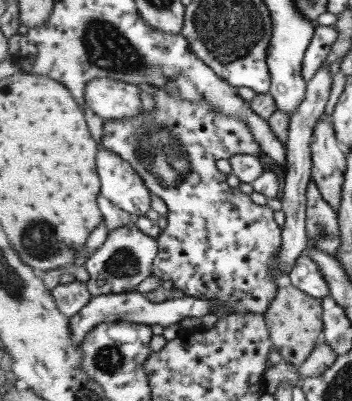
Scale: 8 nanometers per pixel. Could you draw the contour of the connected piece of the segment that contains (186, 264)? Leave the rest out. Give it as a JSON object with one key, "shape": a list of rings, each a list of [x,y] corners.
{"shape":[[[153,87],[155,106],[151,111],[144,111],[138,116],[132,118],[125,118],[124,120],[106,120],[104,123],[104,134],[102,135],[102,146],[111,150],[113,153],[119,154],[124,160],[138,171],[138,174],[145,179],[146,186],[149,191],[164,200],[168,206],[167,219],[168,226],[161,232],[157,238],[160,242],[160,253],[157,254],[156,260],[153,262],[154,277],[159,277],[160,280],[168,282],[171,280],[175,293],[204,298],[210,302],[216,302],[218,307],[212,311],[212,314],[218,315],[219,318],[226,318],[230,314],[266,314],[269,307],[272,305],[274,298],[280,288],[288,282],[288,275],[282,273],[279,268],[275,268],[277,258],[281,256],[282,233],[283,227],[278,226],[278,222],[274,220],[273,207],[268,205],[260,205],[253,201],[250,194],[245,191],[240,191],[238,188],[232,188],[226,182],[226,174],[224,174],[217,165],[218,160],[229,159],[237,154],[254,154],[258,155],[261,150],[261,143],[257,141],[256,134],[250,130],[248,123],[241,118],[236,118],[233,115],[224,114],[209,102],[208,98],[201,98],[196,102],[190,102],[181,98],[180,94],[169,94],[167,90],[160,89],[160,87]]]}

